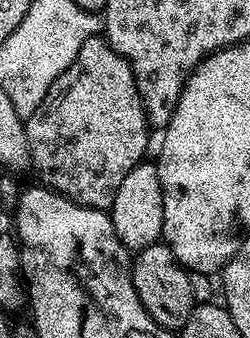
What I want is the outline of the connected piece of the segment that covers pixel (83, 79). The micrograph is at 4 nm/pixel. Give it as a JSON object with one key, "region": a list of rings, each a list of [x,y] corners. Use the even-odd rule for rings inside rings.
{"region":[[[98,34],[79,46],[75,62],[55,78],[43,102],[35,106],[35,114],[25,120],[25,133],[32,171],[41,175],[40,183],[44,187],[88,208],[109,210],[113,207],[119,182],[127,178],[136,164],[146,159],[151,129],[129,62],[112,48],[104,35]]]}

